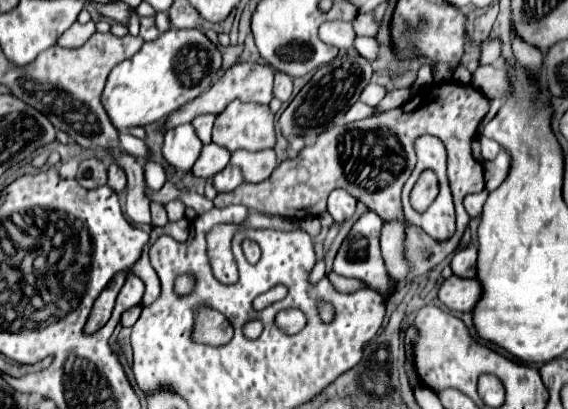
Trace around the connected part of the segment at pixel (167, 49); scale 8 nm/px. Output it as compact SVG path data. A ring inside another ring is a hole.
M169 29L159 39L145 43L131 59L113 67L101 103L115 129L145 127L169 117L207 91L219 69L221 53L199 29Z

